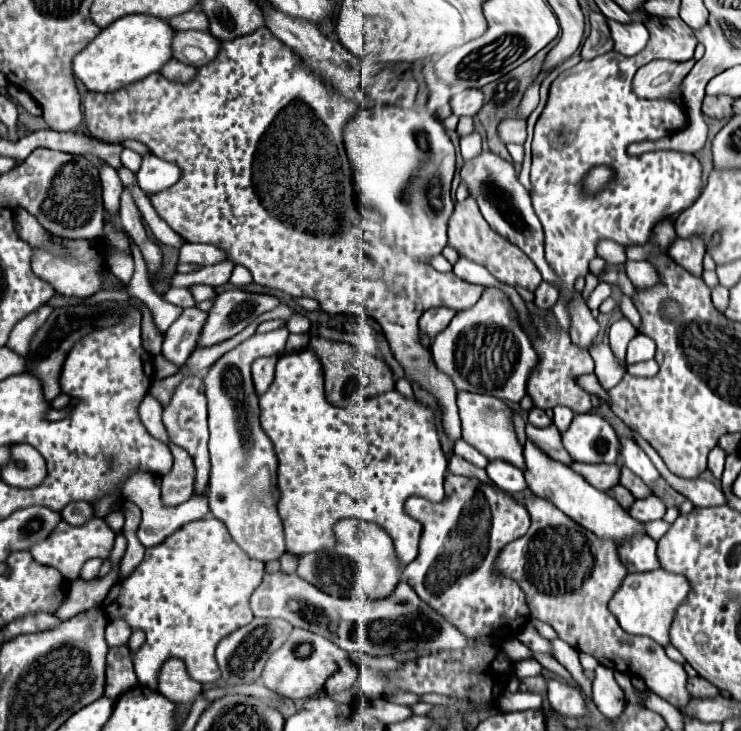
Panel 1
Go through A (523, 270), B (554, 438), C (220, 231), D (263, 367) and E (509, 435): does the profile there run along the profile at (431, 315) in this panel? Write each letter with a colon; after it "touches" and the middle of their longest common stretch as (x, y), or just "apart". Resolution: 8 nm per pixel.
A: apart
B: apart
C: touches (434, 307)
D: apart
E: apart

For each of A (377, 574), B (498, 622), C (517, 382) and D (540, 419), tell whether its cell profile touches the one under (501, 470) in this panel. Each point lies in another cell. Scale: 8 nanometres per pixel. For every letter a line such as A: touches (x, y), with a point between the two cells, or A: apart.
A: apart
B: touches (502, 489)
C: apart
D: apart

